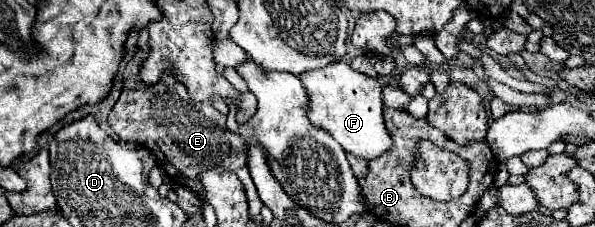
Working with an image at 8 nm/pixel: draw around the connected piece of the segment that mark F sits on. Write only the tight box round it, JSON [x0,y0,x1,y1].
[299,63,391,161]

